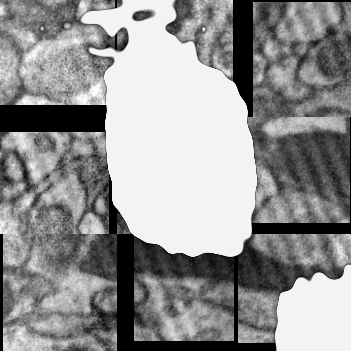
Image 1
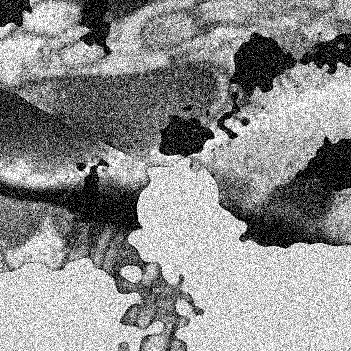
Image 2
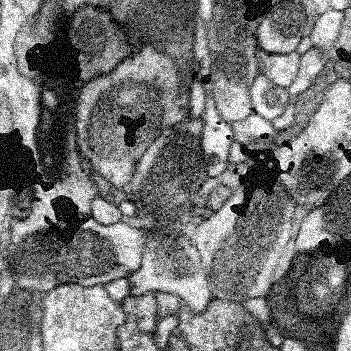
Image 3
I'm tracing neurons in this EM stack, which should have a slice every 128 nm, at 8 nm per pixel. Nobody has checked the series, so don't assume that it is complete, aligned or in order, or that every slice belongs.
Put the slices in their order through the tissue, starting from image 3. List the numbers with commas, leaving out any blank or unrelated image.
3, 1, 2

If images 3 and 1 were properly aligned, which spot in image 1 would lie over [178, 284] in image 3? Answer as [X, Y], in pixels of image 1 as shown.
[28, 159]

